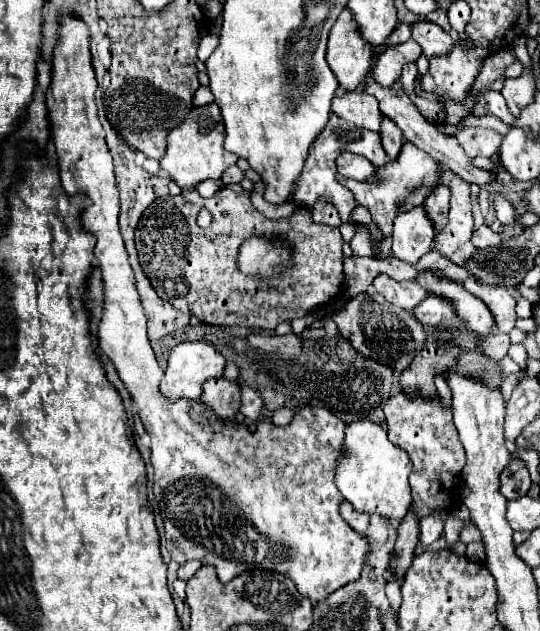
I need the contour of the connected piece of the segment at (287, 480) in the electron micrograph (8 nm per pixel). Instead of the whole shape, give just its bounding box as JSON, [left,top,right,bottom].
[50,18,370,604]

